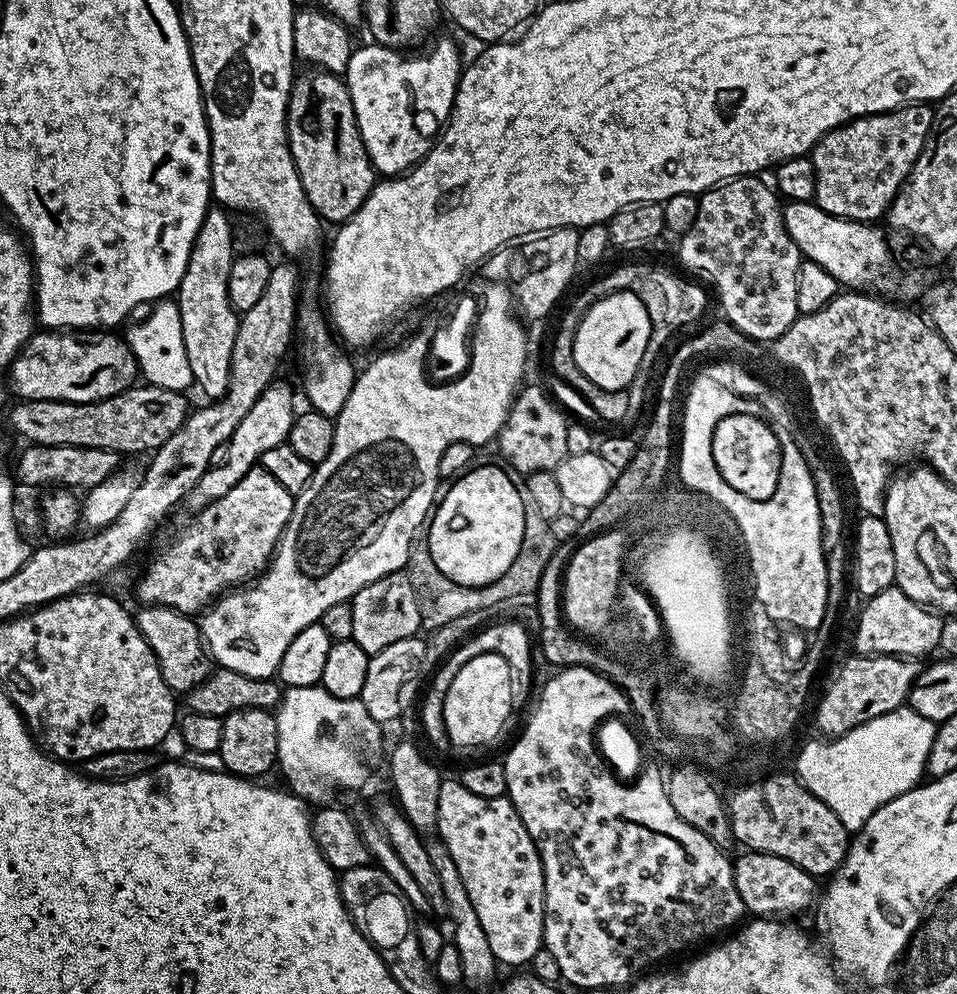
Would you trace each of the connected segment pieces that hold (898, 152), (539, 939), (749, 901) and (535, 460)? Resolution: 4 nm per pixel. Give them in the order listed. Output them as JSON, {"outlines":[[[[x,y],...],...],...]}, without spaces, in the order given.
{"outlines":[[[[913,102],[889,112],[860,116],[857,120],[849,120],[848,123],[830,130],[812,147],[810,153],[816,179],[816,205],[826,210],[826,214],[842,216],[846,220],[876,222],[879,216],[881,219],[891,208],[892,199],[910,174],[918,154],[922,154],[922,146],[932,131],[933,119],[934,108],[931,103]]],[[[445,779],[438,790],[436,832],[447,846],[450,858],[454,858],[462,882],[466,882],[466,894],[470,894],[470,902],[474,902],[474,910],[478,910],[478,922],[482,922],[482,930],[486,930],[490,950],[494,950],[497,961],[501,965],[531,965],[534,954],[544,947],[544,871],[538,850],[511,800],[507,795],[478,798],[478,794],[470,794],[459,779]]],[[[751,850],[741,852],[743,852],[741,856],[735,857],[732,865],[734,886],[738,890],[738,898],[742,898],[745,909],[753,917],[796,918],[792,916],[806,911],[808,907],[809,911],[813,907],[818,896],[818,884],[806,870],[802,870],[798,866],[794,866],[794,862],[786,862],[786,858],[778,858],[774,854]]],[[[538,385],[521,387],[516,399],[512,401],[512,409],[508,411],[506,422],[500,428],[498,445],[500,444],[500,452],[504,455],[503,463],[513,473],[520,472],[519,474],[555,470],[568,455],[566,450],[568,425],[569,421],[564,420],[563,414],[552,405],[551,398]]]]}

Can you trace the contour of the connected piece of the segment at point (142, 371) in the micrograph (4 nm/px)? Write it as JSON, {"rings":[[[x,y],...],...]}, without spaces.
{"rings":[[[165,298],[141,324],[136,324],[126,333],[132,355],[139,365],[138,372],[143,383],[153,384],[162,390],[187,393],[194,381],[190,374],[190,361],[186,358],[186,342],[182,338],[182,314],[175,299]]]}

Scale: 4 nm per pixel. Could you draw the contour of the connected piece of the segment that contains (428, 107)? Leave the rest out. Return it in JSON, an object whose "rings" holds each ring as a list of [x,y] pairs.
{"rings":[[[452,40],[438,41],[429,52],[424,52],[421,56],[403,56],[400,52],[403,51],[368,42],[365,48],[357,47],[353,51],[346,73],[348,93],[354,106],[362,142],[372,160],[372,167],[388,178],[415,168],[441,135],[442,125],[452,115],[452,103],[462,71],[460,52]]]}

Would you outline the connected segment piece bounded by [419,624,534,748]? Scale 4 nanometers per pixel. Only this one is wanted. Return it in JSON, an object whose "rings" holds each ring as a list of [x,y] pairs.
{"rings":[[[492,624],[489,628],[481,630],[477,636],[469,638],[465,644],[460,644],[444,660],[444,665],[432,676],[432,685],[427,688],[422,696],[420,708],[420,724],[428,735],[428,740],[434,747],[445,747],[448,744],[448,735],[444,725],[444,703],[446,702],[446,690],[450,690],[450,682],[454,682],[454,674],[470,662],[470,658],[478,658],[478,654],[497,652],[510,666],[510,690],[512,691],[513,709],[520,710],[520,707],[528,700],[528,691],[532,688],[532,652],[534,656],[534,644],[528,641],[528,632],[520,624]]]}

